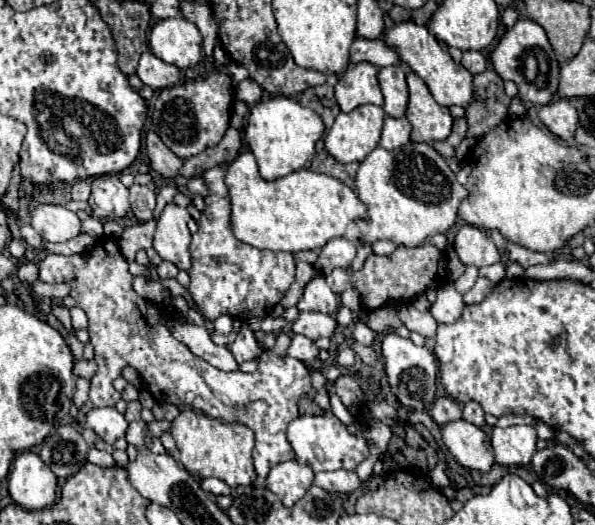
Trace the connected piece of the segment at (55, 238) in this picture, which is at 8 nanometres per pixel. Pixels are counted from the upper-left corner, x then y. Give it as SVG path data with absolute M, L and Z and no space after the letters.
M41 204L31 212L31 226L47 242L67 242L83 234L81 220L77 218L77 214L53 204Z

